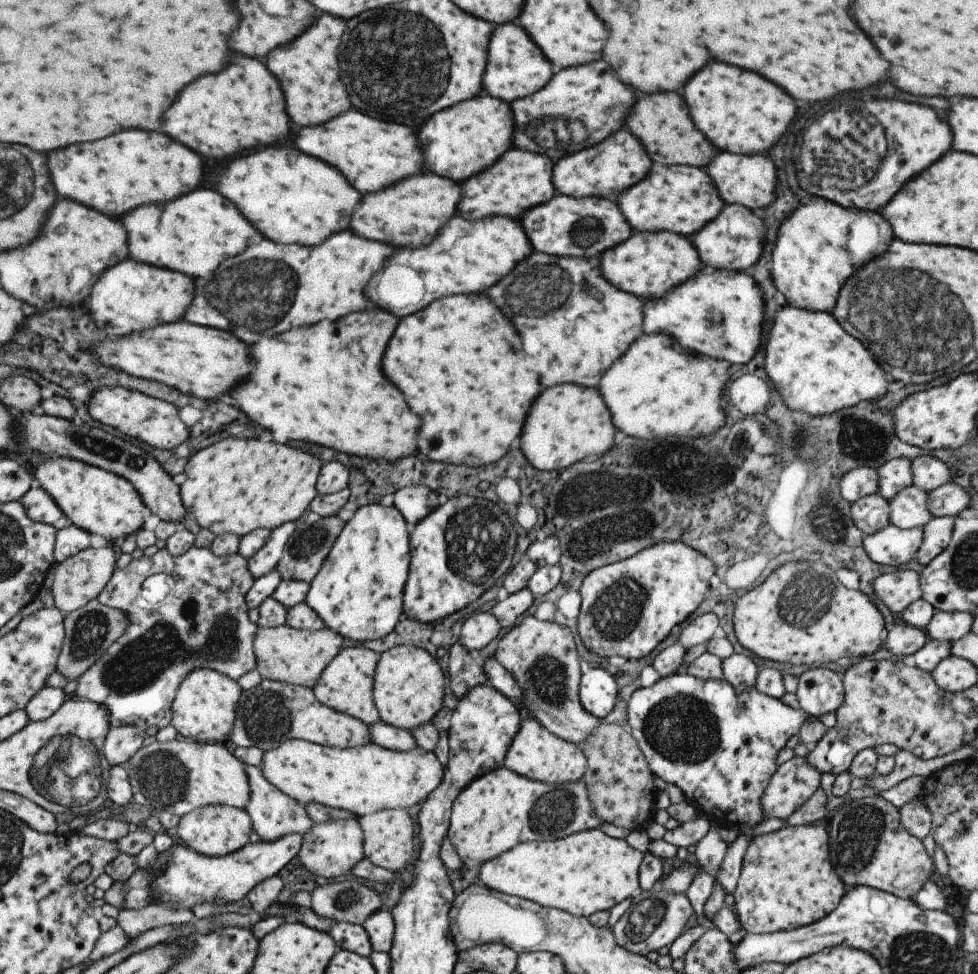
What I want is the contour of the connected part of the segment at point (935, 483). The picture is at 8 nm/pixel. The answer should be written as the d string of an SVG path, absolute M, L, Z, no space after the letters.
M921 455L910 462L912 485L928 493L951 481L949 467L931 455Z

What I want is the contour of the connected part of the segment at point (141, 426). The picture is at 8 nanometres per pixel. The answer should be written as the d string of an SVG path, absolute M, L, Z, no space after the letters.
M104 386L96 390L87 406L95 420L111 425L113 428L117 428L121 434L137 438L153 448L175 449L190 435L190 428L183 425L177 417L178 407L174 403L122 386Z

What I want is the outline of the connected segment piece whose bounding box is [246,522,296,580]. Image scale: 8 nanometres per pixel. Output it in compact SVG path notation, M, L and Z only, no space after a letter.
M291 522L271 529L267 542L246 560L249 574L254 580L276 567L281 558L283 546L288 541L289 535L293 534L295 527Z

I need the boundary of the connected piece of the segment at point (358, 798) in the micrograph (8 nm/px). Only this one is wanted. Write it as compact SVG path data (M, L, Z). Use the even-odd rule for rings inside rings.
M291 739L274 749L264 751L259 770L267 782L300 805L319 803L325 807L345 809L362 817L383 809L403 809L422 803L441 782L443 766L434 753L423 751L417 746L411 751L401 752L369 742L361 746L338 749L303 739Z

